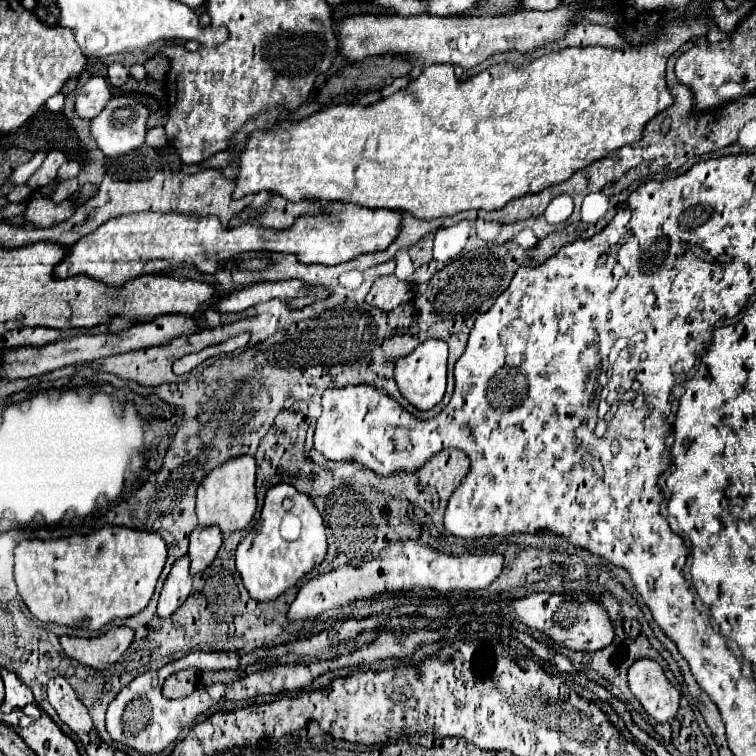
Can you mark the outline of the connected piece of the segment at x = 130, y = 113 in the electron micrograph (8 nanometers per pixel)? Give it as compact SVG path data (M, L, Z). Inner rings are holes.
M118 96L92 120L92 134L106 156L138 150L146 138L148 108L132 98Z

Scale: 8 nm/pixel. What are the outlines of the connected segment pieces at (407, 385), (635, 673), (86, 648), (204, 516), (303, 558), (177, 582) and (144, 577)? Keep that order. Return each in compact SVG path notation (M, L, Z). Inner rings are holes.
M428 340L422 342L412 354L400 358L396 362L394 378L398 384L400 394L418 410L432 410L442 398L446 390L446 360L448 360L448 346L440 340Z
M634 662L634 666L628 670L628 688L656 722L668 722L676 716L680 694L666 680L662 668L656 662Z
M112 628L104 636L98 638L70 638L62 636L60 644L66 656L78 660L84 666L94 670L106 670L114 666L122 654L130 648L134 638L134 630L130 628Z
M240 456L232 462L212 470L198 486L196 494L196 516L200 526L218 526L222 534L244 530L256 512L256 462L254 456Z
M276 484L266 494L258 526L236 548L236 568L248 594L256 602L272 602L280 594L292 590L308 572L322 564L326 546L326 526L312 500L290 484ZM288 512L298 516L302 522L300 538L294 542L288 542L280 536L280 522Z
M188 556L180 558L174 562L170 576L166 578L166 584L160 592L160 602L158 602L158 618L166 620L170 618L188 598L190 590L192 590L192 576L188 572Z
M104 526L98 532L76 538L56 538L56 540L24 540L16 546L16 566L14 578L18 594L24 604L40 622L54 622L68 628L84 628L90 622L90 630L100 630L108 622L130 618L142 612L156 588L156 582L166 564L166 544L154 532L140 532L126 526Z

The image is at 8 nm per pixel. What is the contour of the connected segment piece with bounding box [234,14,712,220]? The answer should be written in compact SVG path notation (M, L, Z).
M704 14L700 18L692 16L688 22L678 20L674 26L664 28L664 34L660 32L652 44L642 44L638 48L626 48L626 50L610 50L610 48L600 48L600 46L568 48L562 52L554 52L554 54L536 58L528 66L514 68L514 66L500 64L500 66L492 66L470 78L456 80L452 66L426 66L422 70L422 74L408 84L408 88L398 90L396 94L380 100L374 106L366 108L366 106L358 106L358 104L336 104L336 106L328 106L320 112L314 112L300 122L277 121L270 129L258 129L258 132L250 134L246 148L240 154L240 174L236 178L234 198L242 198L246 194L258 194L260 190L266 190L272 194L280 194L290 202L300 202L304 198L314 198L314 200L324 200L324 202L346 202L346 204L352 202L352 204L366 206L366 208L400 210L418 220L446 218L446 216L454 216L462 210L472 210L472 208L498 210L500 206L508 204L510 200L516 200L524 194L540 192L546 186L568 180L570 174L588 166L592 160L602 158L604 154L612 152L614 148L622 148L624 144L632 144L632 142L640 140L642 128L646 126L646 122L672 104L672 96L670 96L670 92L666 88L666 80L664 80L668 56L674 54L684 42L704 36L708 32L710 18L712 16Z

